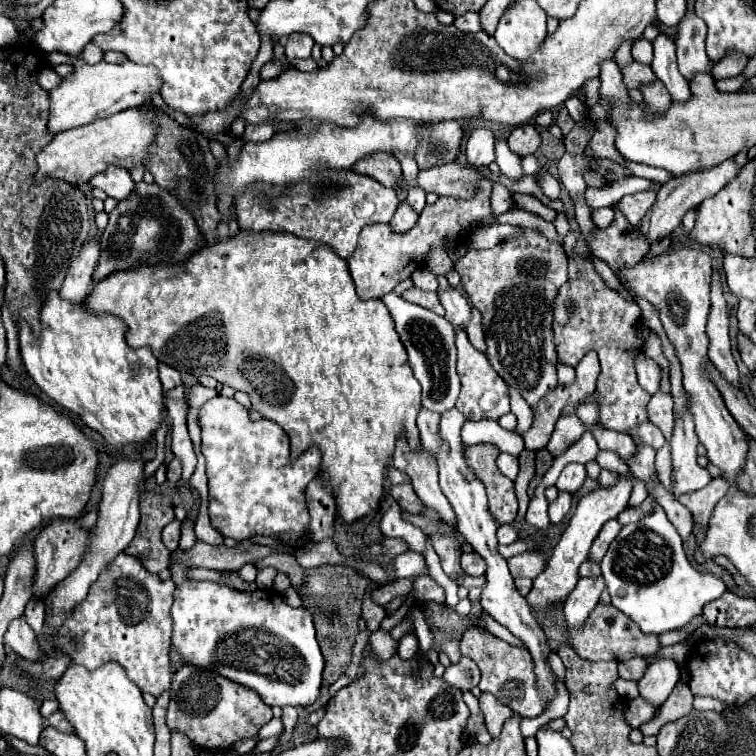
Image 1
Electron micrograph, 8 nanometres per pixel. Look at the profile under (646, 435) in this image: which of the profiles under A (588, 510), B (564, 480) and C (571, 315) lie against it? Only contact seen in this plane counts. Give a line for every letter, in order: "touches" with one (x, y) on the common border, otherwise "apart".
A: apart
B: apart
C: touches (636, 425)

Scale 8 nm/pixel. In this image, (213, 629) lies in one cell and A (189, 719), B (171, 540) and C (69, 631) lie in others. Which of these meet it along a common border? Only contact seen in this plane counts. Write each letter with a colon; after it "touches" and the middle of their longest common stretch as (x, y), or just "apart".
A: touches (229, 680)
B: apart
C: touches (172, 620)

